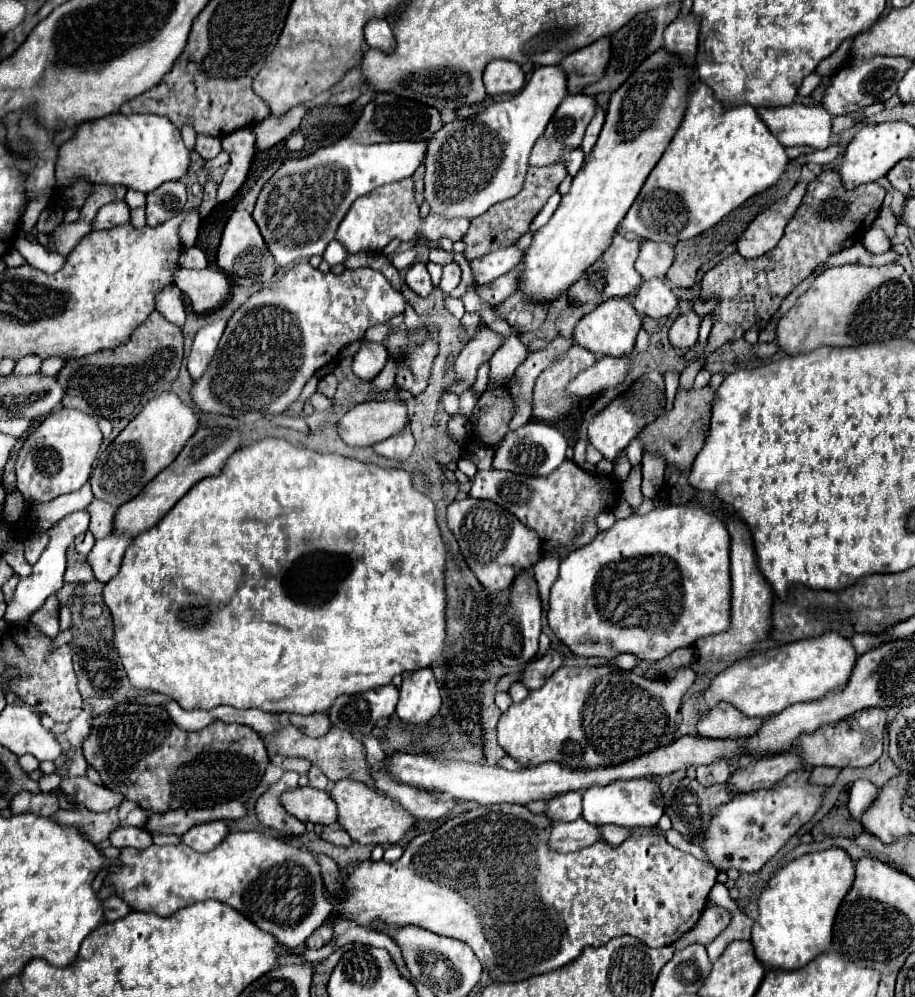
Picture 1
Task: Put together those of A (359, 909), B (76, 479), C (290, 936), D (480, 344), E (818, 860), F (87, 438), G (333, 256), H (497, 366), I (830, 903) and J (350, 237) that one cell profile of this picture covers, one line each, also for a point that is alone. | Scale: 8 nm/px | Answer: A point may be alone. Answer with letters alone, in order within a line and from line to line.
A
B F
C
D
E I
G
H
J

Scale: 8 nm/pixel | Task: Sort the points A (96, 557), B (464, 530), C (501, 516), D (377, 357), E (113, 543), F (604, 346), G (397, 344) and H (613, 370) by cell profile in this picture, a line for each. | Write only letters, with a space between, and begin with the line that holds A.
A E
B C
D
F
G
H

